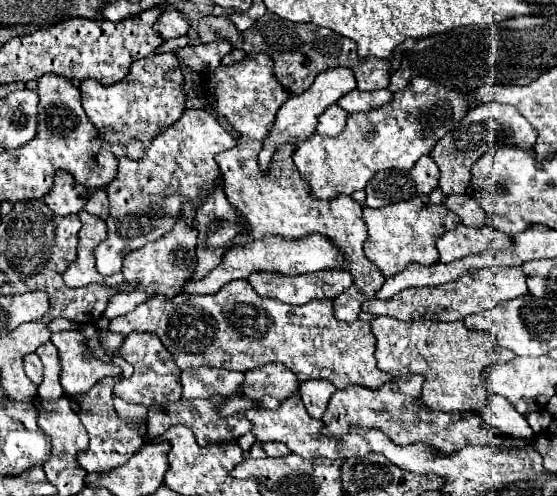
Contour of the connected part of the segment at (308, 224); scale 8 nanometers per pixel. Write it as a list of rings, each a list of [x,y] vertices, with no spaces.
[[[242,137],[236,147],[216,157],[222,173],[222,187],[228,201],[244,219],[244,225],[250,227],[250,235],[254,239],[264,237],[264,233],[276,233],[282,237],[302,237],[308,233],[320,233],[336,241],[336,245],[346,253],[350,261],[350,265],[344,269],[354,273],[354,283],[348,291],[344,291],[334,299],[334,313],[340,321],[348,321],[348,323],[356,321],[360,313],[360,305],[366,299],[372,299],[376,289],[380,289],[380,285],[384,283],[380,269],[376,269],[376,265],[362,251],[362,243],[366,239],[362,205],[354,201],[350,195],[338,195],[330,201],[316,199],[310,191],[308,181],[300,175],[300,171],[292,161],[292,155],[296,151],[296,145],[292,145],[292,141],[286,141],[284,145],[278,147],[268,169],[262,169],[258,165],[260,149],[262,149],[262,141]]]

